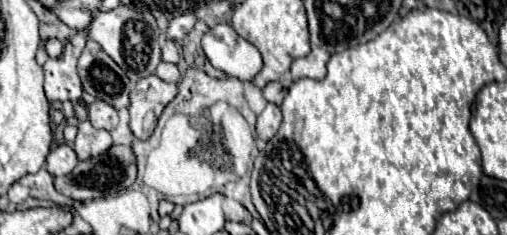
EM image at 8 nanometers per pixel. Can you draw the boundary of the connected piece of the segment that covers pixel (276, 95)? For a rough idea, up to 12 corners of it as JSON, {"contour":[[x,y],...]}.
{"contour":[[279,82],[263,88],[267,102],[281,106],[285,98],[285,86]]}

